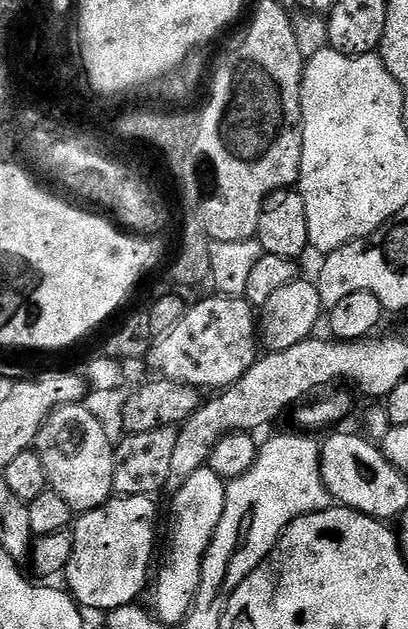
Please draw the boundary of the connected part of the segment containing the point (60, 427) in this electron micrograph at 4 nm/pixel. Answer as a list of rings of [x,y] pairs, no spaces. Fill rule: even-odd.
[[[77,403],[54,410],[36,432],[34,442],[34,451],[48,480],[47,488],[62,495],[76,515],[102,507],[114,495],[114,441],[108,438],[103,423],[86,406]]]

